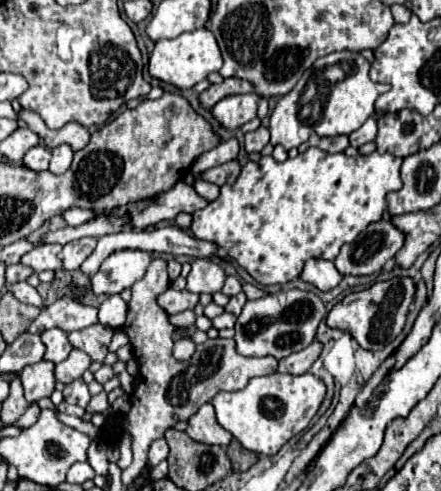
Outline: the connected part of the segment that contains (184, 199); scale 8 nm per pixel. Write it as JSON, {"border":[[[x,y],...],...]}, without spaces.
{"border":[[[179,180],[171,190],[163,192],[155,198],[147,198],[141,202],[119,206],[113,212],[117,212],[117,214],[129,212],[129,216],[131,216],[129,224],[131,226],[147,228],[147,226],[153,226],[161,220],[173,220],[179,212],[193,214],[195,210],[201,210],[203,206],[207,206],[207,200],[201,198],[193,190],[193,186]]]}

